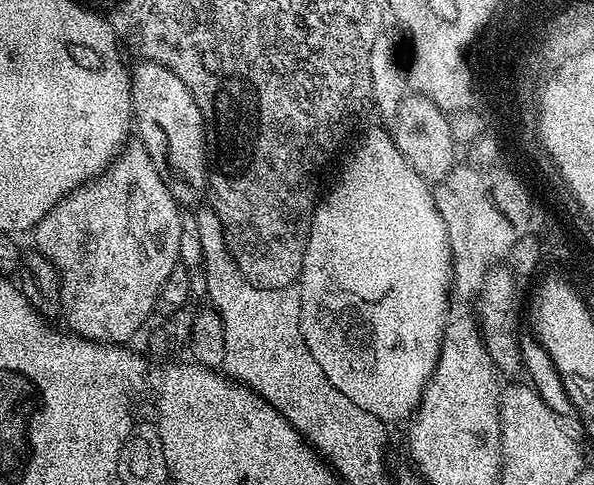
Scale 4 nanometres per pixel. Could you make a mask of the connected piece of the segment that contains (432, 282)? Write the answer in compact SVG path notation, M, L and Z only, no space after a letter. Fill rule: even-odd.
M380 129L370 134L366 142L359 147L359 155L355 155L355 163L347 167L347 175L343 175L343 183L339 183L339 191L327 199L327 207L319 211L319 219L315 219L314 238L307 255L306 270L303 281L303 316L301 316L301 333L305 337L305 345L309 345L309 353L313 353L313 361L321 365L321 373L333 381L353 405L361 405L365 413L373 413L382 423L394 425L404 419L410 420L419 408L423 399L423 390L431 379L433 369L439 360L439 347L443 343L443 328L449 322L447 315L447 291L452 290L451 250L445 233L445 221L441 221L441 213L435 204L435 197L428 180L419 174L405 161L405 157L397 149L392 132Z

